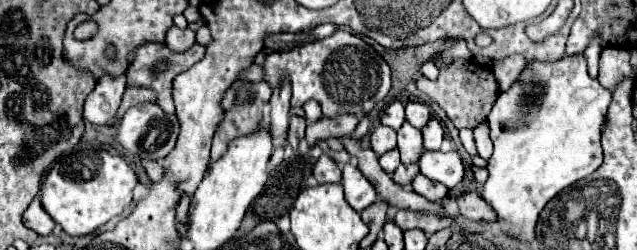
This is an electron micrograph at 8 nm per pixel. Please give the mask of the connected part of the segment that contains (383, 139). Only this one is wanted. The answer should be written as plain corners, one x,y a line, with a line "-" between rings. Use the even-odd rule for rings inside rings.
376,125
370,135
370,145
376,155
384,155
386,151
396,147
396,131
384,125

